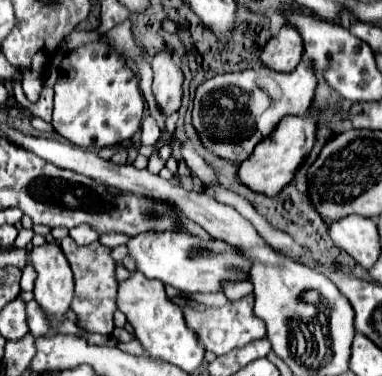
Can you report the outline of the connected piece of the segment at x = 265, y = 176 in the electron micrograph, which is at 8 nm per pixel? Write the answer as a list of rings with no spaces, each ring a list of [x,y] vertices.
[[[311,107],[309,115],[305,115],[305,117],[295,117],[295,115],[283,117],[279,121],[279,125],[275,127],[275,131],[269,137],[265,137],[263,143],[259,143],[255,147],[253,155],[249,155],[241,163],[241,167],[239,167],[241,183],[251,187],[253,191],[261,191],[261,193],[267,193],[271,197],[275,193],[279,193],[293,179],[297,167],[311,151],[311,147],[315,143],[317,127],[319,127],[319,111],[315,107]]]

